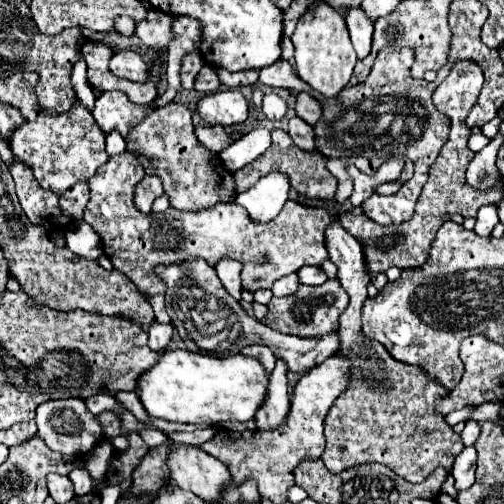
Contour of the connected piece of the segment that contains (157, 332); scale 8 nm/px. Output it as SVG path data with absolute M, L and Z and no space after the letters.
M154 321L152 325L150 325L150 349L152 351L156 351L156 353L162 353L162 351L166 351L166 347L168 347L168 343L170 343L170 339L172 339L172 331L174 331L174 325L172 323L158 323L158 321Z

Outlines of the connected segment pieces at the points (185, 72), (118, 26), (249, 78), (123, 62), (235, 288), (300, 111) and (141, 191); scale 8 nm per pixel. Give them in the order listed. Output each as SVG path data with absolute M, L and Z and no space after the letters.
M190 51L182 57L182 69L180 69L180 81L184 89L192 89L194 87L194 79L198 75L198 71L202 69L204 61L202 55L198 51Z
M120 15L114 21L114 31L118 35L122 35L122 37L132 37L134 35L134 27L136 27L136 21L132 21L132 17L128 17L128 15Z
M216 69L222 85L226 87L246 87L246 85L254 85L258 81L258 71L236 71L236 73L230 73L226 69Z
M130 50L114 52L109 68L114 75L130 81L148 81L148 66L140 54Z
M222 259L216 265L216 275L222 281L224 289L230 293L230 297L234 297L236 301L240 301L240 261L230 261L230 259Z
M298 93L296 95L296 115L300 119L304 119L308 125L316 125L316 121L320 121L322 117L322 109L320 109L320 103L310 97L308 93Z
M146 175L146 177L136 185L136 193L134 193L136 209L140 209L140 213L150 213L154 199L158 199L162 193L164 193L164 191L162 191L160 179L158 179L158 177L152 177L152 175Z

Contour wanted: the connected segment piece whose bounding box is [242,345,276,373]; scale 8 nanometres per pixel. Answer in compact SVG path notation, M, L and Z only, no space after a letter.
M250 345L242 349L242 355L246 357L256 357L256 361L260 361L264 365L264 369L268 369L268 373L272 373L274 365L276 365L276 357L272 355L272 351L264 345Z

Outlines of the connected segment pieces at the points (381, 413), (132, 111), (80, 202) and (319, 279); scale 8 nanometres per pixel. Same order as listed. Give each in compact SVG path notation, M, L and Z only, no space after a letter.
M338 221L326 229L326 247L332 263L338 267L340 285L350 295L350 303L340 315L338 337L340 351L350 353L352 381L326 415L326 449L320 459L330 473L340 473L368 461L384 463L410 483L422 483L436 467L450 471L454 459L462 453L464 443L460 435L446 425L444 417L434 411L434 403L448 391L428 379L422 369L392 359L380 343L362 337L360 309L368 299L366 287L370 283L364 249Z
M104 91L96 99L96 107L92 111L96 123L104 133L118 131L122 137L138 125L152 109L146 105L134 105L122 91Z
M76 183L76 185L72 185L72 189L68 189L60 195L60 209L76 221L82 219L86 203L88 203L88 185L86 183Z
M304 265L304 267L298 269L298 279L300 279L302 285L322 285L328 277L326 277L326 273L320 267Z

